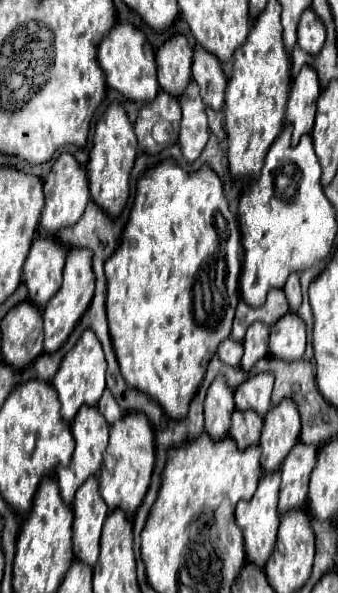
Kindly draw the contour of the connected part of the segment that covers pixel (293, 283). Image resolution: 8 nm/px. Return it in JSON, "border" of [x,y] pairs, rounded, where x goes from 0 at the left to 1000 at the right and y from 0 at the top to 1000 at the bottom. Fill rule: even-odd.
{"border":[[[861,460],[843,484],[837,484],[849,508],[855,508],[855,521],[867,528],[879,528],[885,514],[891,514],[891,484],[885,484],[885,460]]]}

